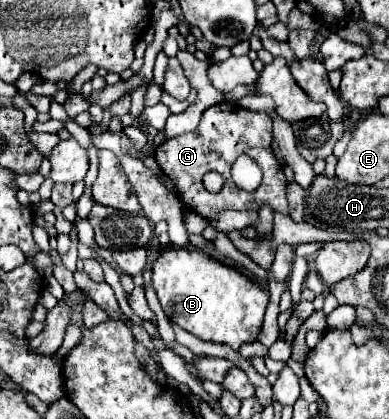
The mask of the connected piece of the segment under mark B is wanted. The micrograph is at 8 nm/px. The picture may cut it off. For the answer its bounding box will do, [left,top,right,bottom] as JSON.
[152,250,268,350]

